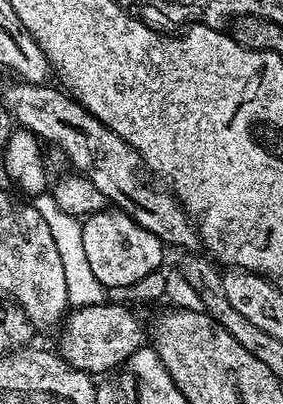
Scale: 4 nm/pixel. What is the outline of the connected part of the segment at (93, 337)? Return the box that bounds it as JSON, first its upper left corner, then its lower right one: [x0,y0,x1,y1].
[60,304,148,374]

